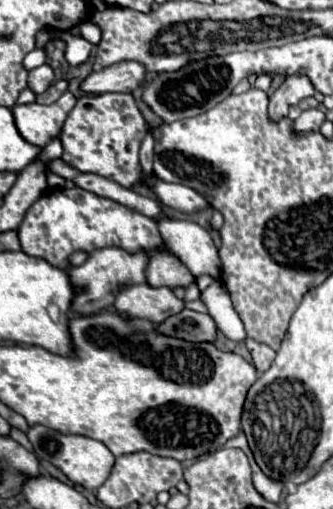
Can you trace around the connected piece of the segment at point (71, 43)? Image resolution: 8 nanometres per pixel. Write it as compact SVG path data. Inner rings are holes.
M59 32L57 38L65 42L65 60L69 66L79 66L89 58L91 44L87 44L87 40L83 40L81 36L73 36L69 32Z

